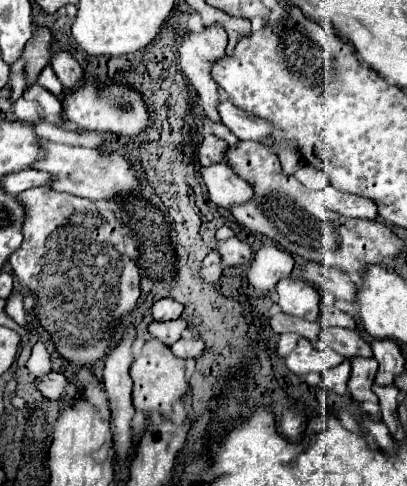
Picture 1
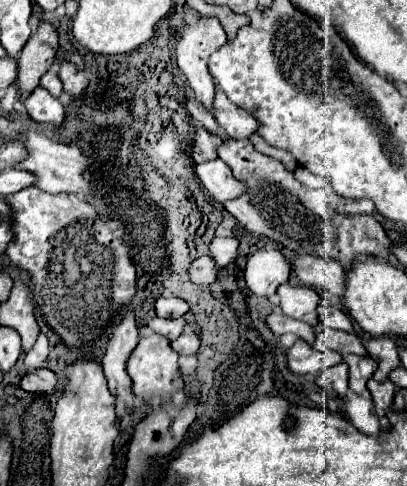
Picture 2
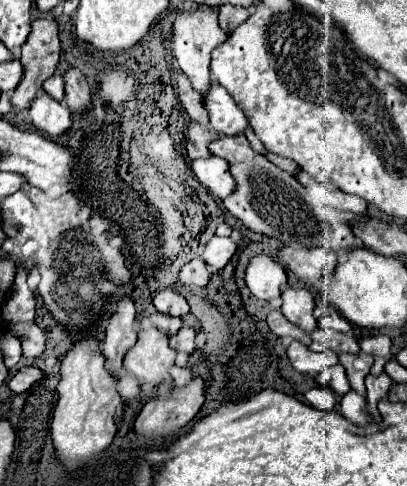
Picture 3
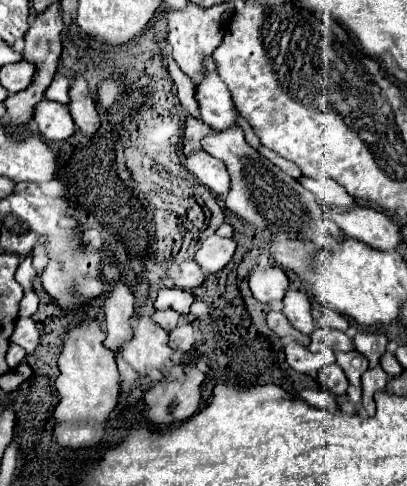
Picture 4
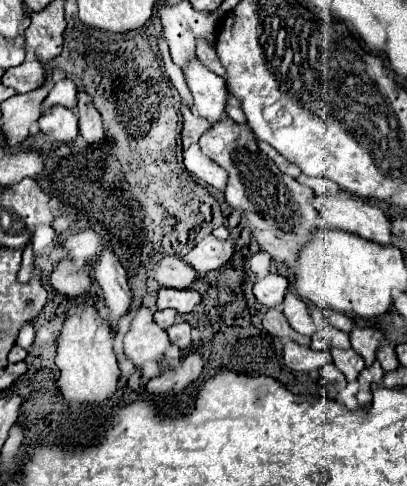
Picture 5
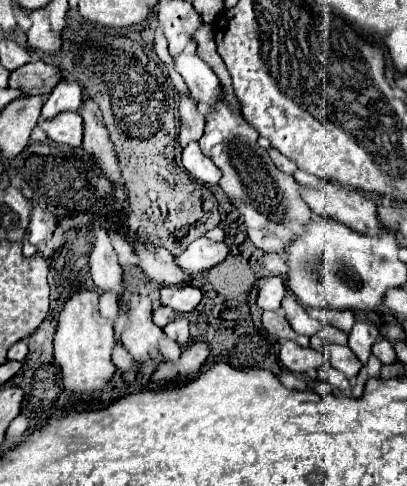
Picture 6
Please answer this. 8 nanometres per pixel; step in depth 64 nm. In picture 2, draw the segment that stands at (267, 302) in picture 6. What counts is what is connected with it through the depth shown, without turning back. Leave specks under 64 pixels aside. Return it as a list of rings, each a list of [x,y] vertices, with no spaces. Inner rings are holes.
[[[278,250],[254,252],[246,262],[246,286],[256,296],[270,298],[288,280],[290,264]]]

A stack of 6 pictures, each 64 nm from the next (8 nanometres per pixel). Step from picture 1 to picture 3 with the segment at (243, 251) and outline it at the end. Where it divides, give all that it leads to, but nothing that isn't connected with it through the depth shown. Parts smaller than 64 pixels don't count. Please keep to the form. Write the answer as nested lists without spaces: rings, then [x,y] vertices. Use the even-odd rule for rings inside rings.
[[[214,236],[212,240],[208,240],[208,244],[204,248],[204,254],[200,258],[208,264],[210,272],[220,272],[230,262],[230,258],[234,256],[236,248],[238,246],[234,244],[232,238]]]

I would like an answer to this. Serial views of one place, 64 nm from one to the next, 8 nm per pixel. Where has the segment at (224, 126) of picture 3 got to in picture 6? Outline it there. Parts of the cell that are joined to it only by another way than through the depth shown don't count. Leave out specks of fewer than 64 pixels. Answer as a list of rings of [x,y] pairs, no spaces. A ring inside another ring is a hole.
[[[182,52],[174,58],[174,70],[186,80],[186,86],[198,100],[200,110],[216,104],[216,98],[220,98],[220,80],[202,58],[192,52]]]

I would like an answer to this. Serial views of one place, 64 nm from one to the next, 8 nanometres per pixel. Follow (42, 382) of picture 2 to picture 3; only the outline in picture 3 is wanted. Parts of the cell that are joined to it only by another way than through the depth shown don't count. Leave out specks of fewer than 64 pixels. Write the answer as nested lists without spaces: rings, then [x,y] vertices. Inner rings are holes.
[[[24,366],[20,368],[8,382],[6,386],[12,390],[12,392],[26,392],[32,384],[36,384],[38,380],[42,380],[44,374],[42,370],[38,370],[36,366]]]

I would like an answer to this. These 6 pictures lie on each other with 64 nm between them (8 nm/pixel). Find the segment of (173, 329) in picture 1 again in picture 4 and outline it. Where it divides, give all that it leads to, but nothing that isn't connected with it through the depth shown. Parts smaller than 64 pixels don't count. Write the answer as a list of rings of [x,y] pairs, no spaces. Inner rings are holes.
[[[164,310],[164,312],[154,312],[154,316],[152,316],[152,320],[156,322],[156,324],[160,324],[166,332],[170,332],[176,324],[178,324],[178,314],[174,312],[174,310]]]

